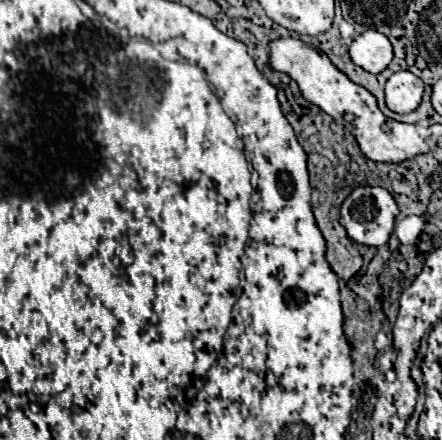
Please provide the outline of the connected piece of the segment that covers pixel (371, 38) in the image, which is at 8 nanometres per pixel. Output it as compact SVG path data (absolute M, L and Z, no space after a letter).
M364 31L350 45L350 59L368 73L380 73L392 61L392 45L378 31Z

